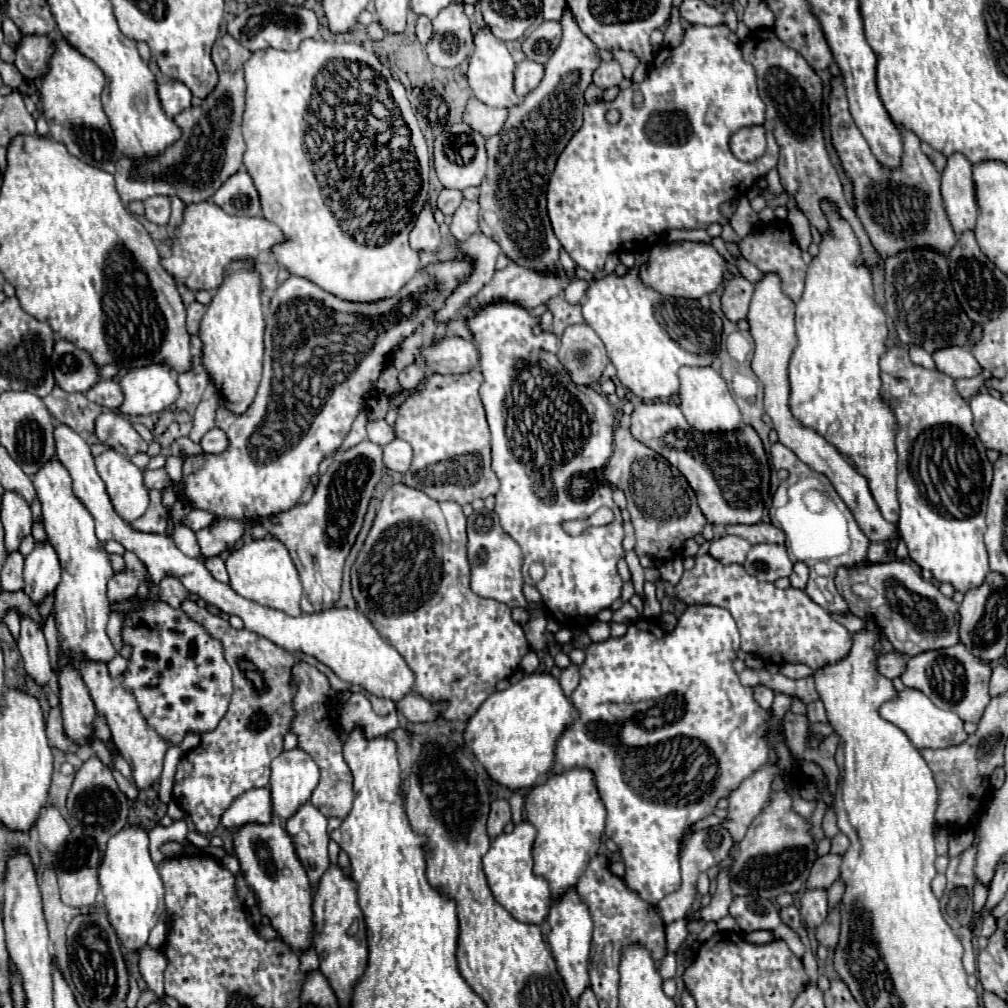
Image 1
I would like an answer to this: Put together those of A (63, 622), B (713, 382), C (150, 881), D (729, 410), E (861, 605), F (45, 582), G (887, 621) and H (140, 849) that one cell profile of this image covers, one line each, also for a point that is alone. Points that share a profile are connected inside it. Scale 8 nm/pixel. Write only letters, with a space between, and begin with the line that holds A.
A
B D
C H
E G
F

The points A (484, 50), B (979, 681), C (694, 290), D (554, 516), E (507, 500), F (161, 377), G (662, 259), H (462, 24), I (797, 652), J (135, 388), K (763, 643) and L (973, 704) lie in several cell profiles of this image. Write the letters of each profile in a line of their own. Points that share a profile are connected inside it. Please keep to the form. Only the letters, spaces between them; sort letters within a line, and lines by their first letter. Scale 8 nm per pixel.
A
B L
C G
D E
F J
H
I K

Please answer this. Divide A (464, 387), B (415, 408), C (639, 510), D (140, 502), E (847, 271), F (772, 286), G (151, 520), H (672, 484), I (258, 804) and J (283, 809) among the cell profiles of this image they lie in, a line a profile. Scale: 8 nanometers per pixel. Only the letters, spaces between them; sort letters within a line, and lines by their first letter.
A B
C H
D
E
F
G
I
J

